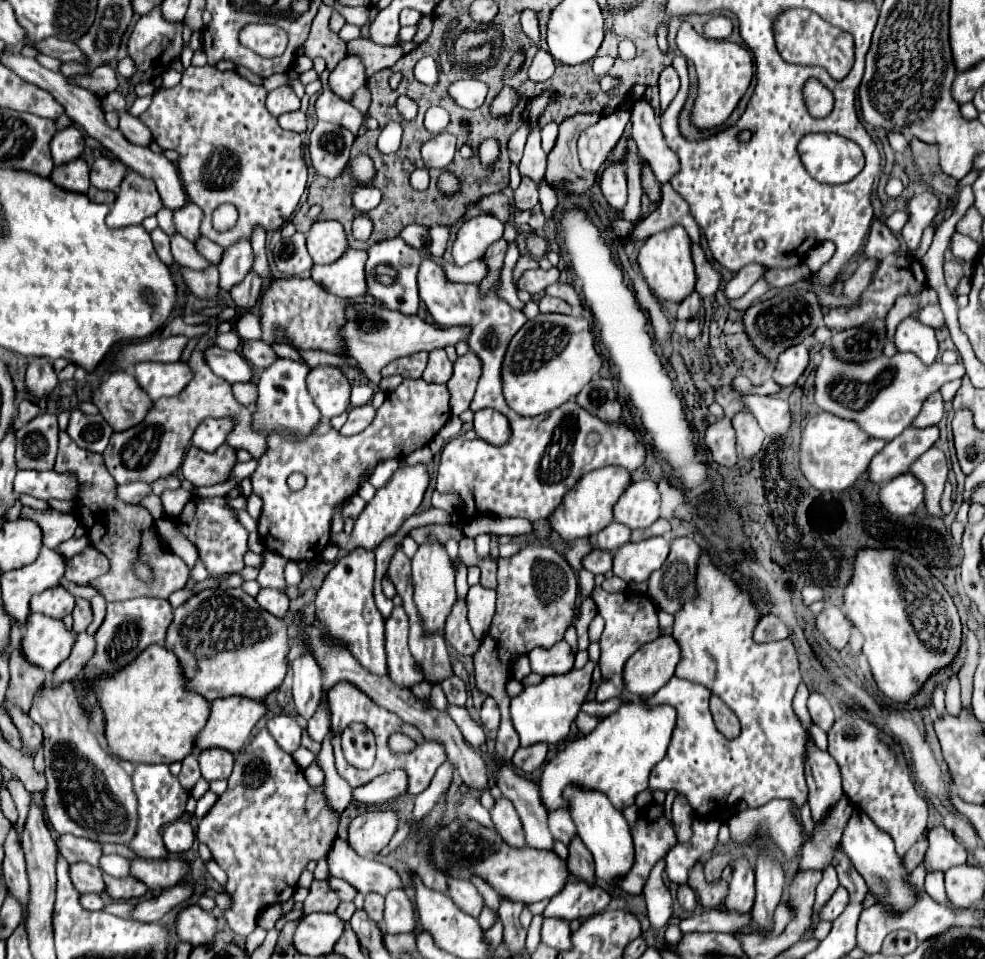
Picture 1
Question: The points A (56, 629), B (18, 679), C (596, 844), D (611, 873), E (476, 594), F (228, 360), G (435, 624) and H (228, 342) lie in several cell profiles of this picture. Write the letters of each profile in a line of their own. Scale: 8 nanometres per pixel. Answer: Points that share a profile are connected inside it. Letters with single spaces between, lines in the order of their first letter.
A
B
C D
E
F
G
H

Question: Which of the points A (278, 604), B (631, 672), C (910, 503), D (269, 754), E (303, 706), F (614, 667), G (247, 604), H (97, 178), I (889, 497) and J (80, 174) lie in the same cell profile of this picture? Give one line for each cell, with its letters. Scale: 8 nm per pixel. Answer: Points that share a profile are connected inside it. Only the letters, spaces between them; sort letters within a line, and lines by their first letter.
A
B
C I
D
E
F
G
H
J

